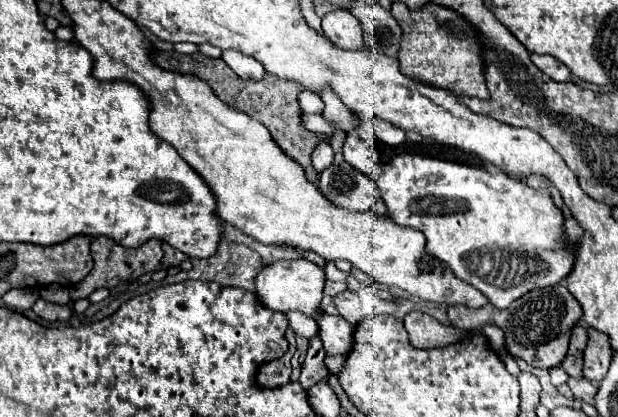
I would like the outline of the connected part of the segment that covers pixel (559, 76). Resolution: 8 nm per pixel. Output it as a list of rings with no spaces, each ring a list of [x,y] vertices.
[[[531,54],[531,62],[545,72],[549,78],[557,80],[557,82],[567,82],[571,80],[571,72],[569,68],[565,68],[565,64],[561,64],[557,58],[553,56],[539,56],[539,54]]]

